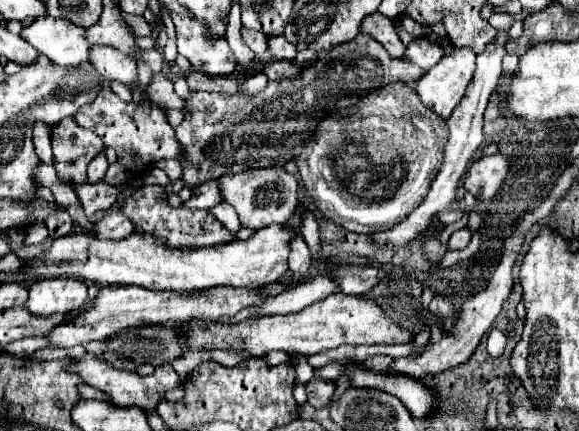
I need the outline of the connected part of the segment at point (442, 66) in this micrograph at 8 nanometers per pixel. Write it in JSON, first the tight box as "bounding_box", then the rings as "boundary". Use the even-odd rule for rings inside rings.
{"bounding_box":[416,49,476,119],"boundary":[[[456,49],[450,55],[444,55],[438,65],[424,73],[416,85],[420,101],[434,109],[442,119],[448,119],[454,107],[464,97],[464,91],[474,75],[476,53],[468,49]]]}

